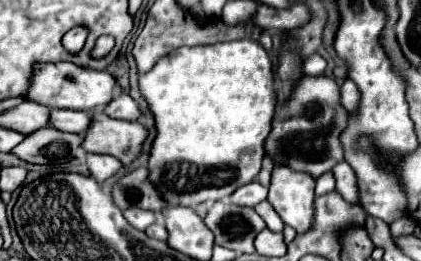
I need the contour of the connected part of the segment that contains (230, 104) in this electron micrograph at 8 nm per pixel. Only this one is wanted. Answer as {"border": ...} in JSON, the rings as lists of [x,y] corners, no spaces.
{"border":[[[245,38],[211,46],[177,48],[139,78],[139,90],[149,104],[157,128],[147,164],[149,180],[165,200],[165,208],[193,208],[207,200],[217,202],[257,178],[263,160],[263,142],[271,130],[277,98],[271,62],[259,42]]]}

